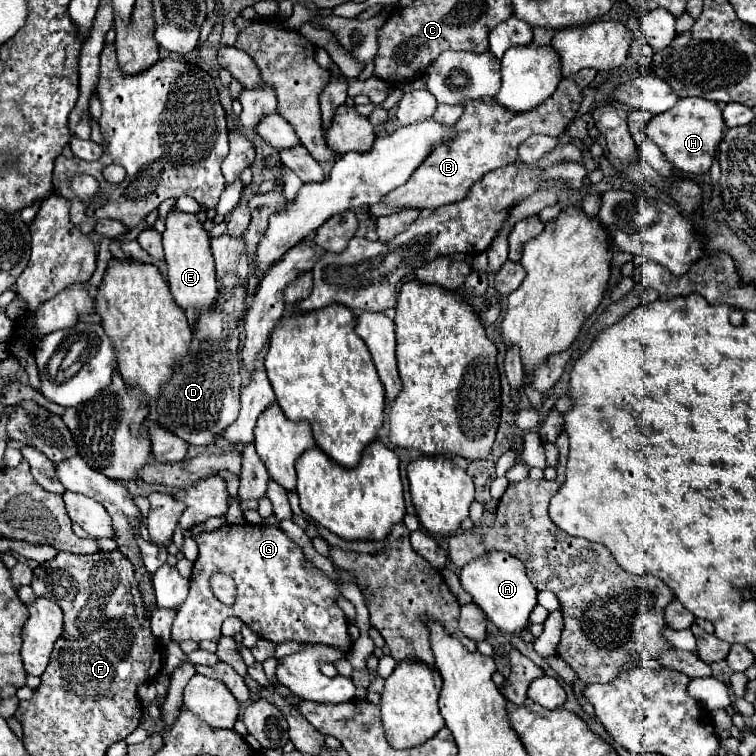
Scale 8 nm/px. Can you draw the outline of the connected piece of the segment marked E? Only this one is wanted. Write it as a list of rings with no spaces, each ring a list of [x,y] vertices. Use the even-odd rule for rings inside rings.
[[[172,209],[166,217],[166,231],[162,233],[162,239],[164,239],[164,255],[168,263],[168,283],[174,301],[182,309],[194,307],[196,311],[212,305],[218,297],[216,269],[210,251],[210,237],[202,221],[198,221],[196,215],[188,215],[178,209]]]

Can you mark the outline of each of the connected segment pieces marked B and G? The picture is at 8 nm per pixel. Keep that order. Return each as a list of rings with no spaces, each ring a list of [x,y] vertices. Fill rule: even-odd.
[[[580,69],[580,73],[574,73],[572,77],[564,77],[556,93],[552,93],[552,97],[544,101],[544,105],[530,109],[528,113],[508,113],[508,109],[502,109],[502,105],[496,101],[474,99],[474,101],[460,103],[466,109],[462,117],[454,123],[456,137],[450,141],[444,141],[442,147],[432,149],[432,153],[428,153],[428,157],[418,165],[416,173],[412,173],[406,185],[384,195],[382,197],[384,201],[370,207],[372,215],[382,217],[382,215],[390,215],[390,213],[396,213],[400,209],[410,209],[410,207],[436,209],[442,205],[462,201],[468,189],[476,181],[480,181],[486,173],[498,167],[506,167],[512,161],[516,161],[518,147],[530,135],[534,133],[544,133],[544,135],[554,135],[554,137],[562,135],[568,123],[578,113],[578,107],[582,103],[582,89],[594,77],[596,77],[596,69]]]
[[[200,523],[190,533],[200,547],[200,555],[192,567],[190,593],[184,605],[180,605],[172,625],[174,641],[218,641],[222,635],[222,621],[236,615],[246,627],[272,643],[324,643],[344,653],[352,649],[346,615],[336,605],[336,597],[340,595],[336,583],[316,569],[282,529],[250,523],[226,523],[214,531],[206,531],[206,527]],[[216,571],[228,573],[236,581],[238,595],[232,607],[222,605],[210,589],[210,575]]]

